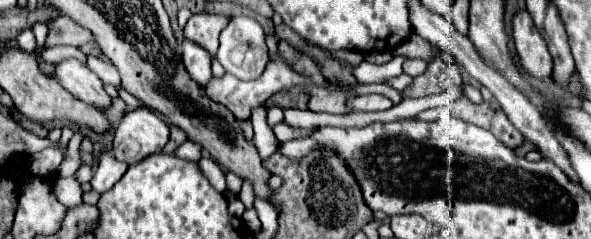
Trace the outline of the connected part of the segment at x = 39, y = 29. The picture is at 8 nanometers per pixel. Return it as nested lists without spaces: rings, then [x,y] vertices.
[[[35,23],[34,26],[32,27],[33,33],[35,35],[36,38],[36,42],[37,42],[37,52],[36,52],[36,56],[39,60],[42,59],[41,57],[41,48],[44,48],[44,44],[45,44],[45,40],[46,37],[48,35],[48,26],[46,24],[43,23]]]

